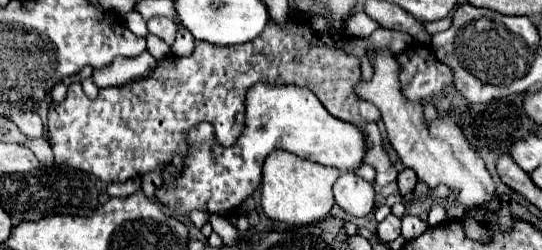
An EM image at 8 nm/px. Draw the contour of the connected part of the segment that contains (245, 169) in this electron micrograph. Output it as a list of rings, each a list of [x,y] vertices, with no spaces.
[[[256,83],[248,91],[246,107],[246,131],[232,147],[218,145],[214,141],[214,129],[208,123],[202,123],[188,133],[192,153],[184,161],[186,167],[184,173],[180,173],[180,179],[172,187],[162,185],[158,189],[156,197],[160,203],[184,215],[192,209],[226,215],[236,209],[260,183],[256,179],[262,177],[262,163],[274,149],[290,151],[312,163],[336,167],[342,173],[352,173],[364,163],[368,151],[364,133],[356,125],[344,123],[324,111],[318,97],[304,87],[272,87]]]

